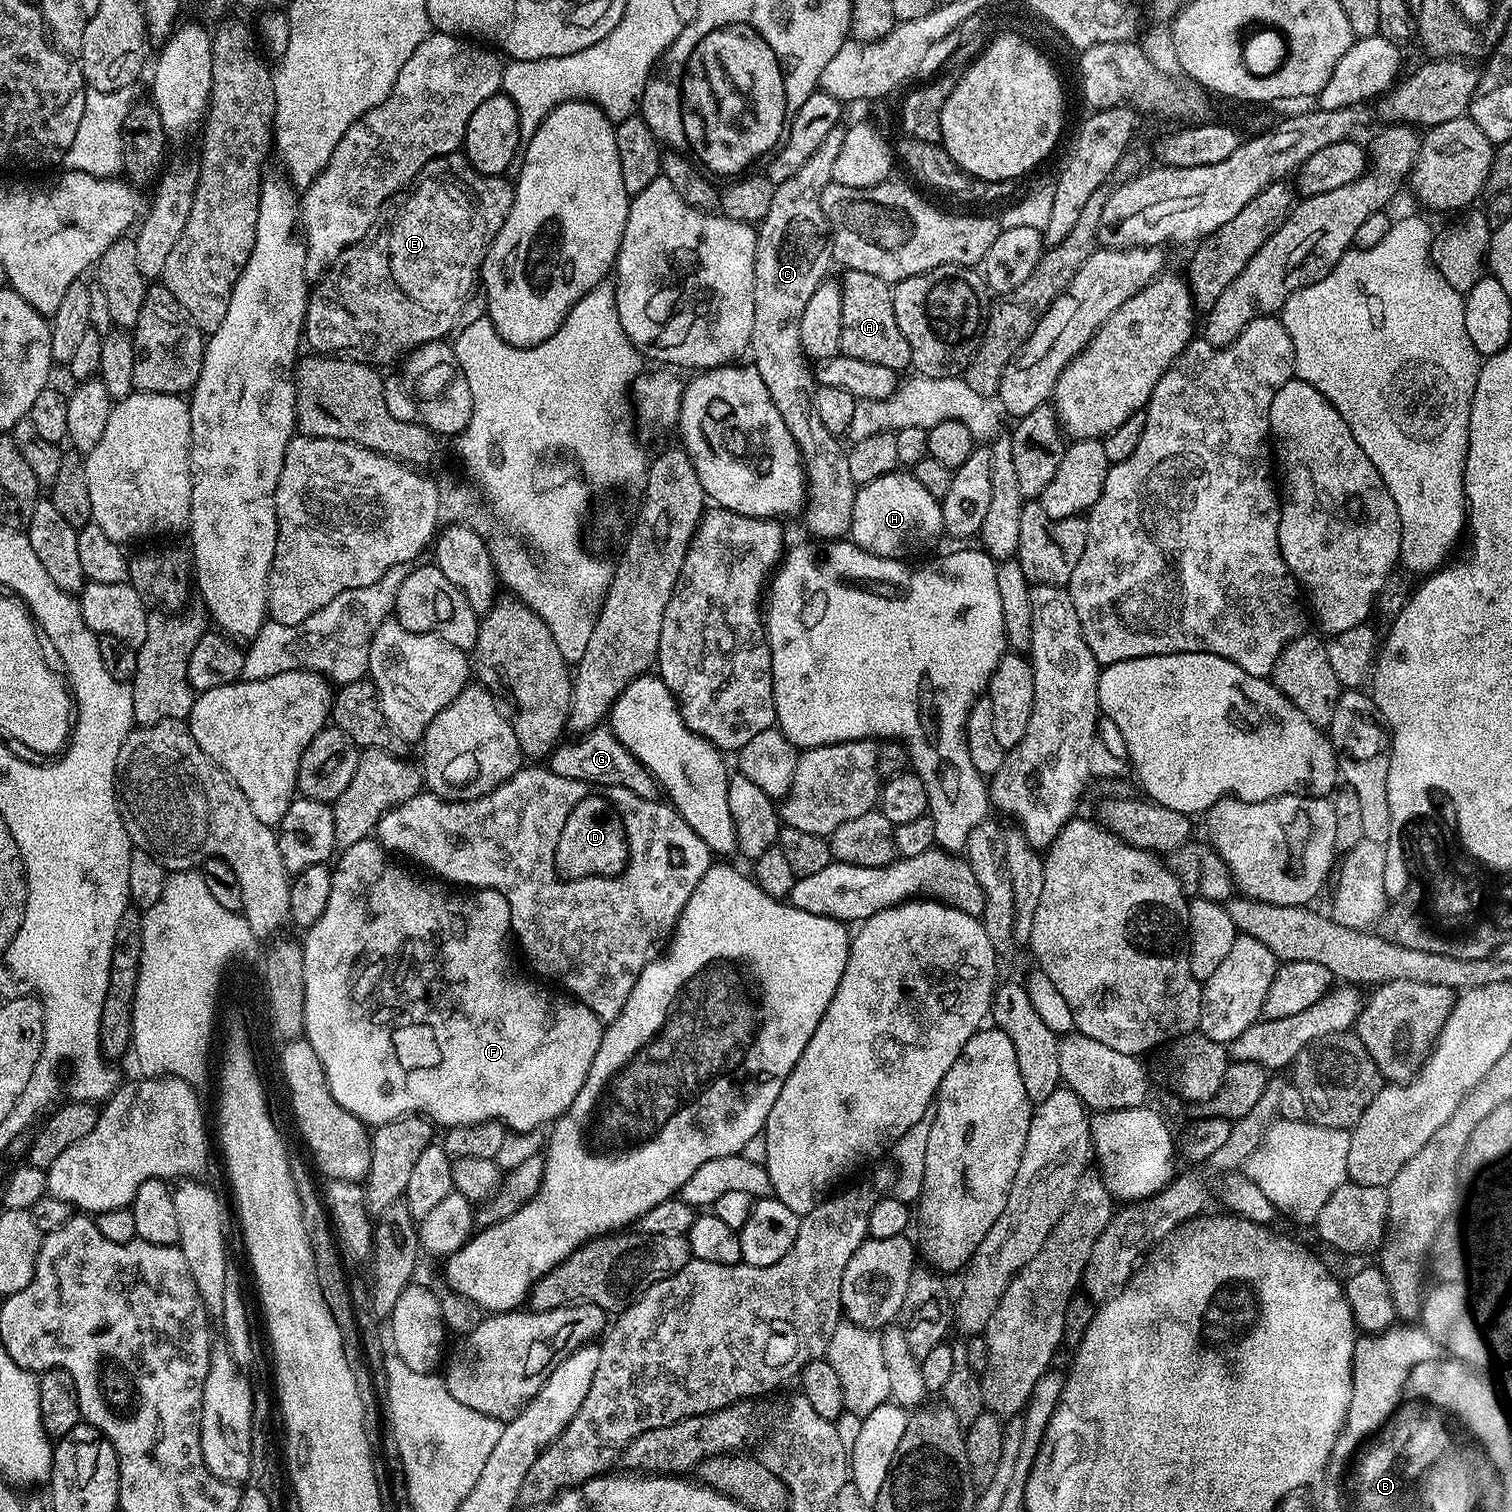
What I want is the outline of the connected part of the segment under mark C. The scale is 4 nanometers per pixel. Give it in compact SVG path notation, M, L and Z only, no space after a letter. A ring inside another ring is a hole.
M837 126L826 134L822 144L790 174L782 183L775 185L770 198L770 210L766 210L763 220L759 221L756 233L756 261L754 262L754 330L750 345L751 363L762 374L762 382L766 382L766 390L770 390L770 398L774 406L778 406L778 414L782 414L782 422L790 434L794 434L794 442L800 447L800 458L804 462L804 474L808 478L810 495L802 509L804 524L808 527L808 536L818 540L839 540L847 537L852 530L854 514L854 498L857 485L850 478L850 462L845 445L840 445L837 433L826 430L822 426L822 418L818 418L818 409L814 407L814 394L818 387L813 369L806 359L800 345L802 330L802 313L806 311L806 302L814 295L814 290L829 275L828 264L833 263L830 251L830 233L828 219L822 210L822 190L833 183L834 158L838 158L838 150L842 150L845 129Z

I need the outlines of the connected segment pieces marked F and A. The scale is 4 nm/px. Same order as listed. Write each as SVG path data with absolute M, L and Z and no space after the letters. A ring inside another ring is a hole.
M375 838L354 842L354 846L343 849L339 856L332 868L330 902L326 902L322 918L318 918L318 922L307 928L302 936L303 1039L314 1046L314 1054L318 1054L318 1062L322 1062L330 1094L334 1094L334 1102L350 1110L350 1114L354 1114L366 1126L379 1126L403 1116L415 1115L431 1120L433 1125L440 1127L441 1124L441 1129L444 1130L467 1124L481 1124L487 1120L499 1120L505 1129L516 1134L551 1125L553 1120L557 1120L568 1109L574 1094L586 1078L586 1070L590 1068L590 1062L603 1036L602 1021L594 1014L594 1010L590 1010L579 1000L569 998L559 991L551 992L550 989L535 984L540 983L535 979L527 980L522 973L516 972L512 952L508 949L512 923L506 898L489 888L481 888L475 894L469 894L464 890L453 890L432 878L419 880L406 869L391 864L388 861L389 853Z
M848 268L840 285L840 352L850 358L858 358L862 362L878 362L878 366L890 366L897 370L911 365L910 342L898 330L898 318L894 318L893 285L882 278L874 278L874 274L866 274L862 270Z

